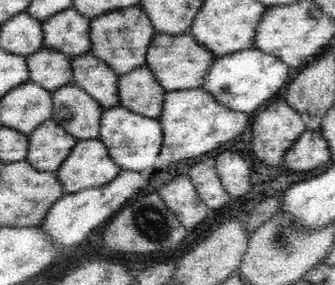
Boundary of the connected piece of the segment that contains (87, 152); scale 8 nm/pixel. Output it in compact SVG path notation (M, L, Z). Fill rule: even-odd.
M96 138L76 141L54 173L64 192L75 193L87 188L100 188L112 182L120 171L106 145Z

